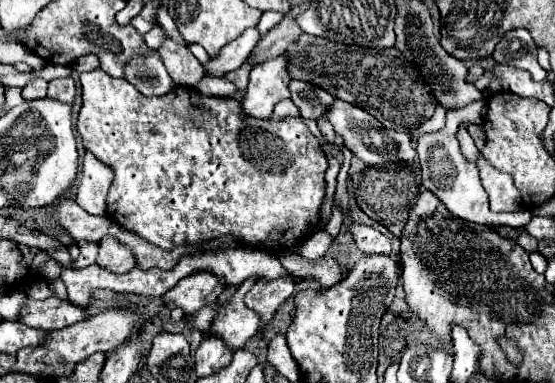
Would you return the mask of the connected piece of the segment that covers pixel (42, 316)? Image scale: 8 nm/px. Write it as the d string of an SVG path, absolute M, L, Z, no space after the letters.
M28 299L28 303L24 303L18 315L18 321L34 329L52 331L52 329L64 329L72 323L84 321L86 317L88 317L86 311L82 311L80 307L72 305L66 299L46 299L46 301Z

